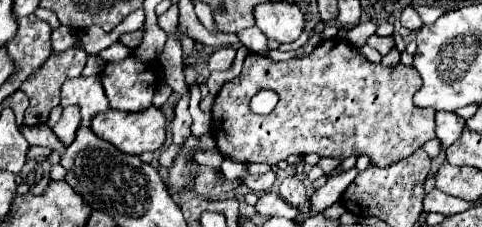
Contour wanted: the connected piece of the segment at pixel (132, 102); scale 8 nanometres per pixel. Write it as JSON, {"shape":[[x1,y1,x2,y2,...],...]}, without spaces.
{"shape":[[127,57,125,61,117,61,117,63,107,63,107,67,103,69,103,75,101,75,101,83,109,97,109,107,117,109,117,111,145,111,145,109,149,109,153,93,155,93,155,83,157,83,157,75,153,69,157,69,157,67,159,65,137,63,133,57]]}

